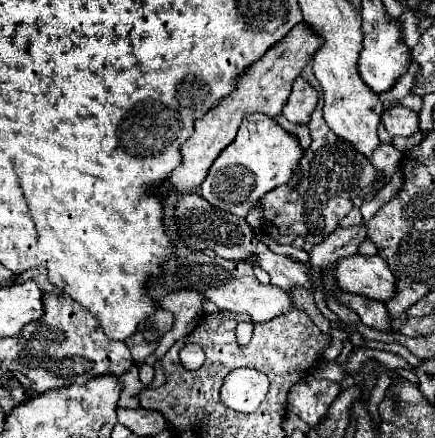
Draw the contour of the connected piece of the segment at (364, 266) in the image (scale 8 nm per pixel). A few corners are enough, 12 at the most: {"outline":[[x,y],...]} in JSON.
{"outline":[[380,256],[336,262],[342,290],[388,300],[394,276]]}

